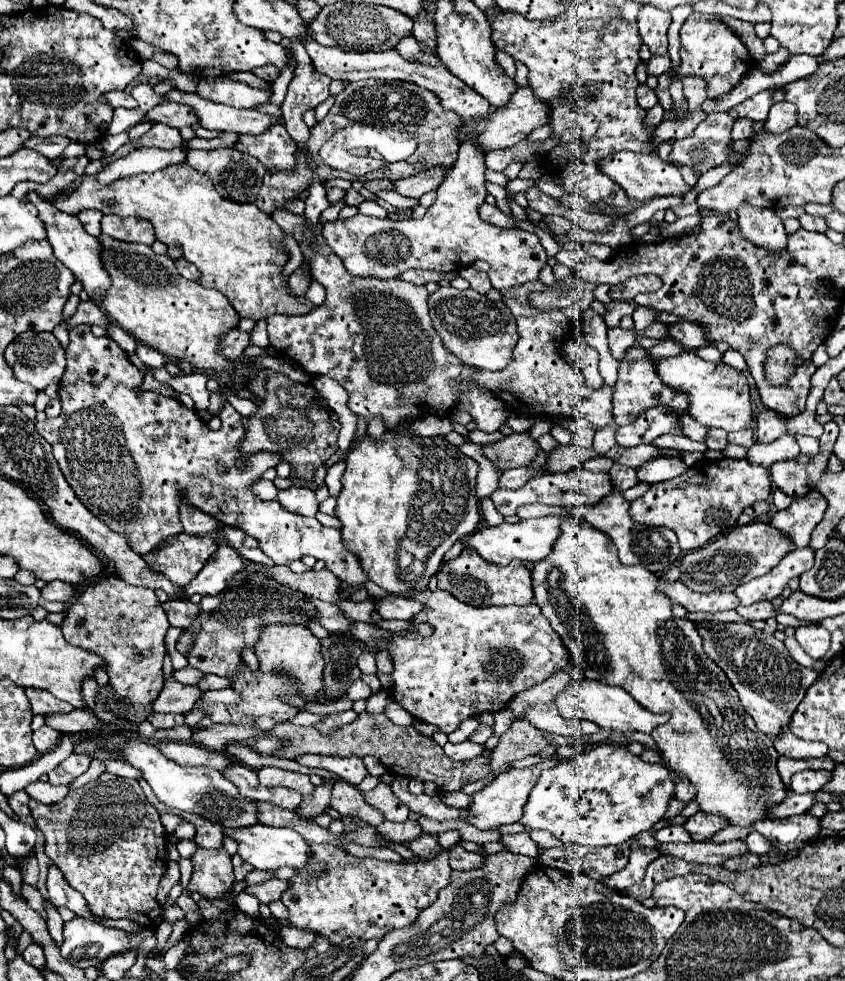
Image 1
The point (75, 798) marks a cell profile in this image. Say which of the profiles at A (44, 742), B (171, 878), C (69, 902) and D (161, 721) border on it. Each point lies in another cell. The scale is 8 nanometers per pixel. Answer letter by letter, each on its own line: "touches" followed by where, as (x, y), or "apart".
A: apart
B: touches (158, 886)
C: touches (76, 891)
D: apart

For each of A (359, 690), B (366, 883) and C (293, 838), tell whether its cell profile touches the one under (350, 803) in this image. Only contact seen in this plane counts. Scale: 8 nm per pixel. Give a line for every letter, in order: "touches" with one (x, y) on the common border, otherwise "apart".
A: apart
B: apart
C: apart

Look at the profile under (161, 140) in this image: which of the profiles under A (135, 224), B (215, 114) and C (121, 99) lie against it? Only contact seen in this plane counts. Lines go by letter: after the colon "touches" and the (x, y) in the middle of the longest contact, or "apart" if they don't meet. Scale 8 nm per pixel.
A: apart
B: apart
C: apart

